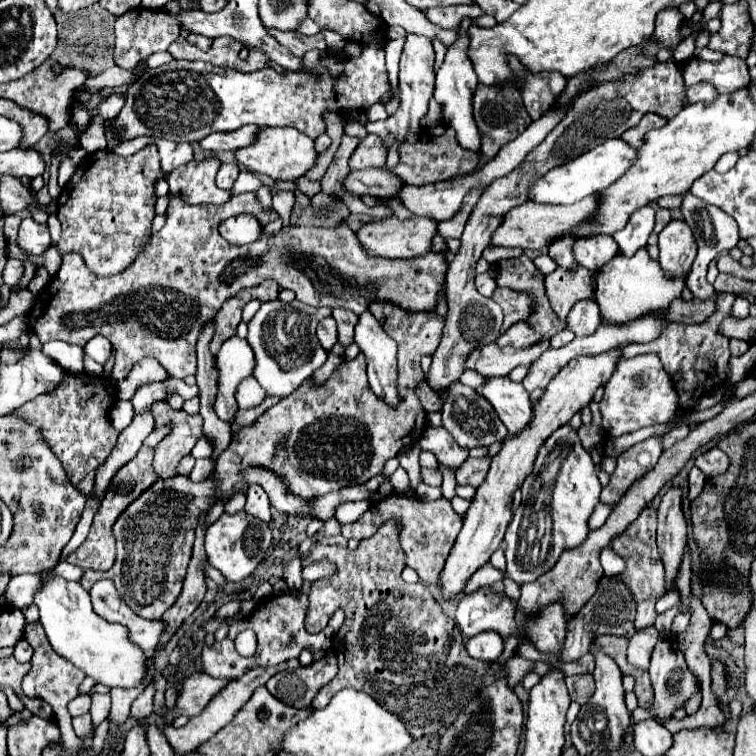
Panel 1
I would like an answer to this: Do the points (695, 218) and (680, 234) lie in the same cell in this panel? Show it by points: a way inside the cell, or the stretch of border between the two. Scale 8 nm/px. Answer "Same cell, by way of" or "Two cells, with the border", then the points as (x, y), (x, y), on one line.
Two cells, with the border (680, 216), (691, 228), (698, 245), (697, 256), (691, 265), (690, 273), (686, 276)

